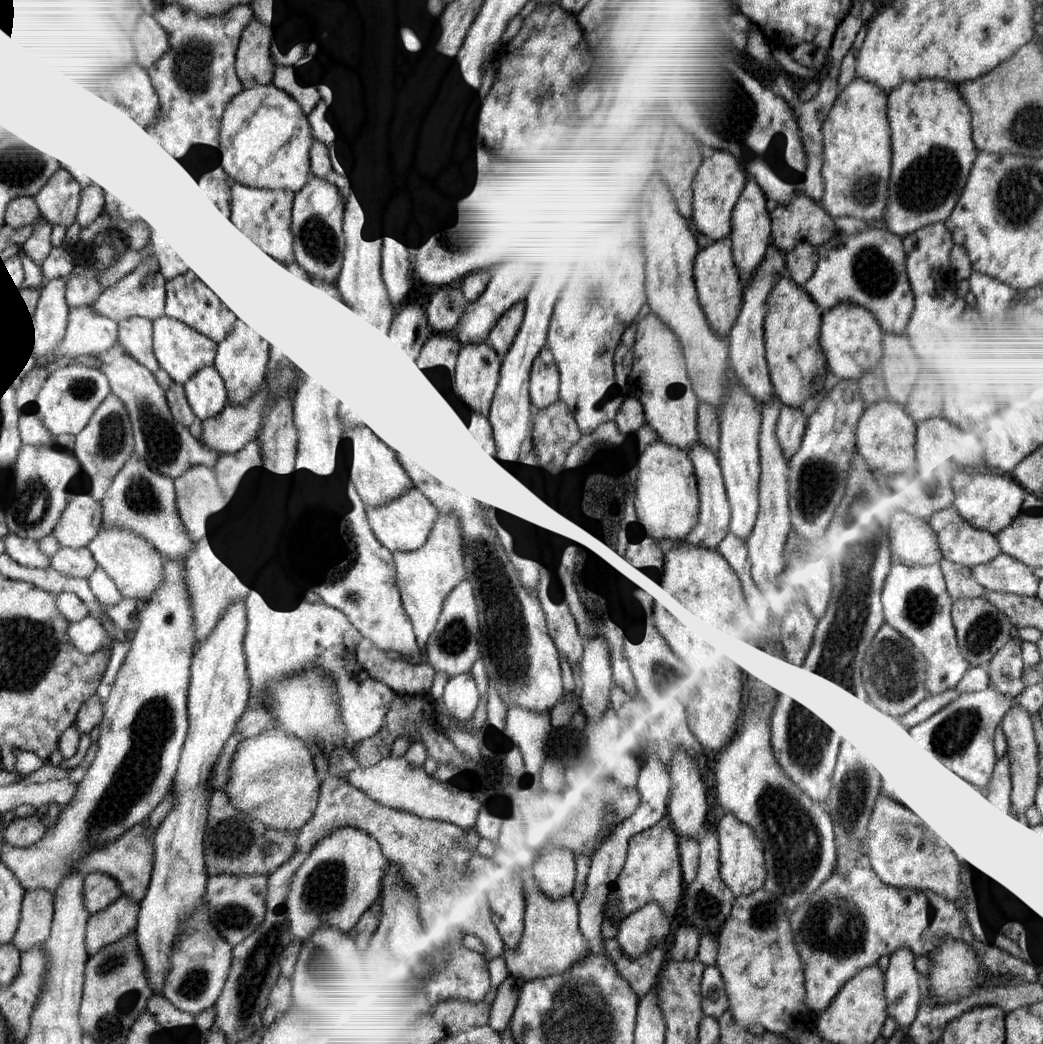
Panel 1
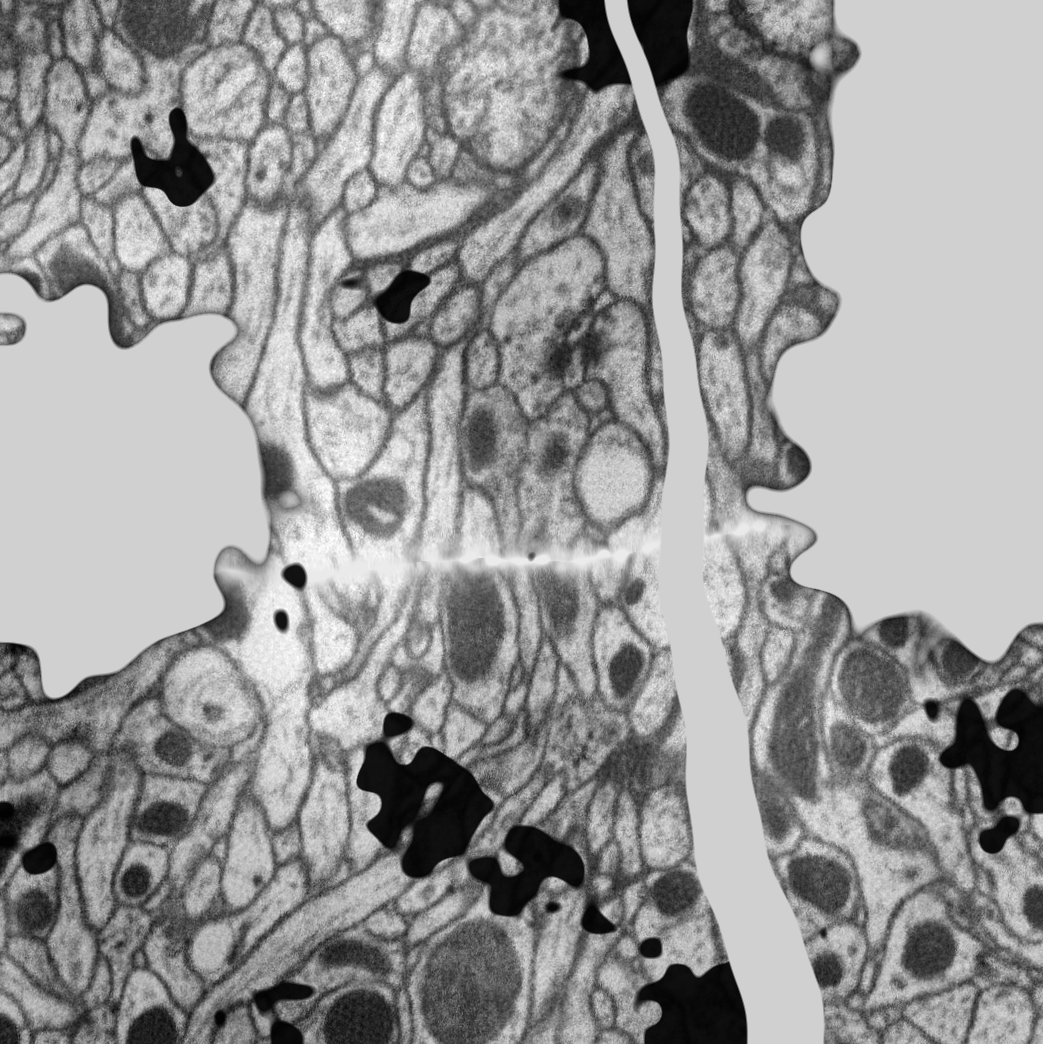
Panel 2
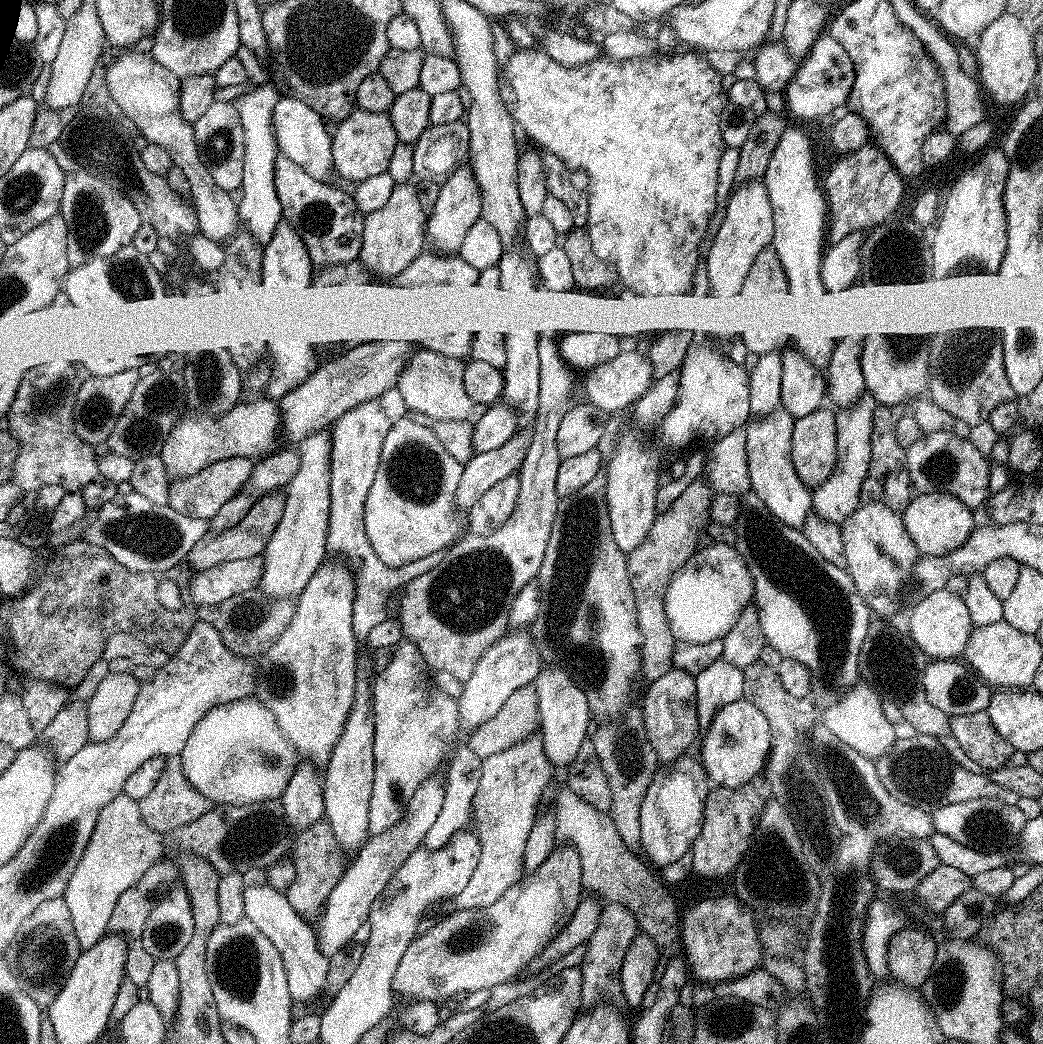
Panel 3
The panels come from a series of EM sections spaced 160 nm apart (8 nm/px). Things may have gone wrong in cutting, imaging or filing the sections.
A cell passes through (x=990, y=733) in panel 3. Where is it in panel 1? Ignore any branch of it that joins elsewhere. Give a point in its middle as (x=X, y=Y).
(x=960, y=542)

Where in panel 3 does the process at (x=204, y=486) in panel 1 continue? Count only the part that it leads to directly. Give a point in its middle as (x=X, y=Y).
(x=199, y=497)

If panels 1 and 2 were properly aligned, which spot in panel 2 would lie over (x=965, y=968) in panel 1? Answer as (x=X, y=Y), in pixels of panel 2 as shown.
(x=938, y=952)

